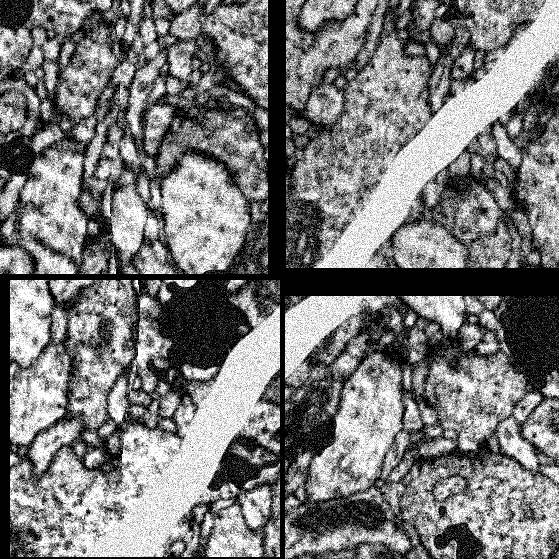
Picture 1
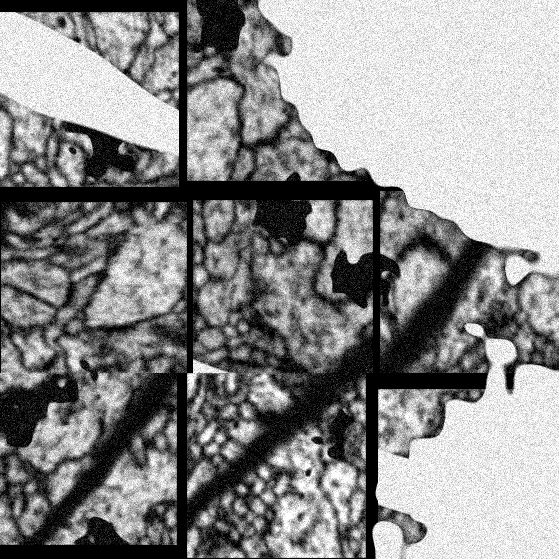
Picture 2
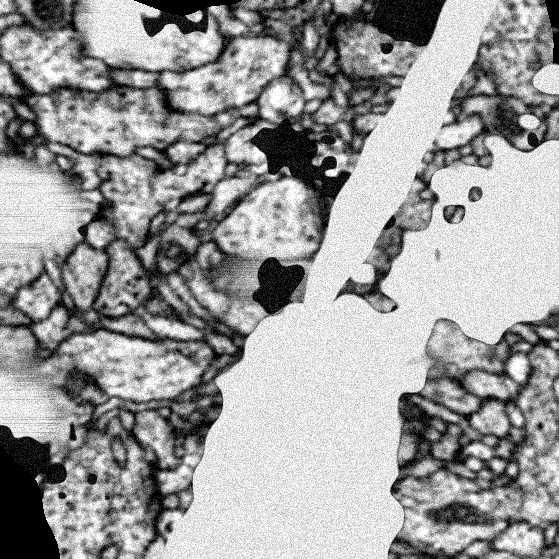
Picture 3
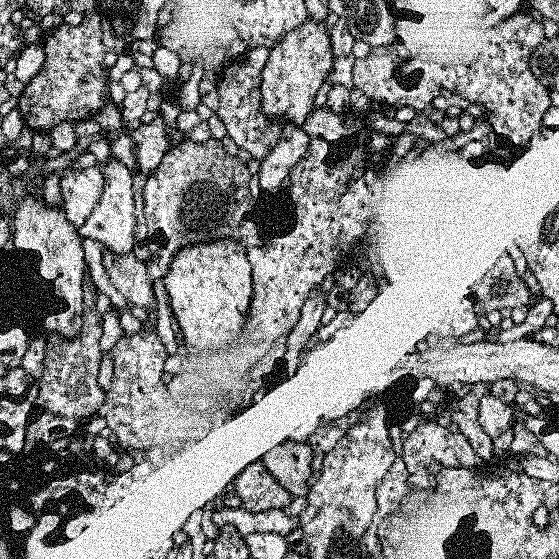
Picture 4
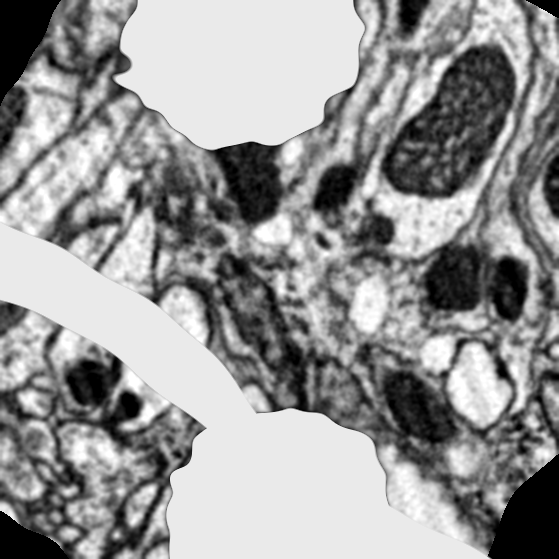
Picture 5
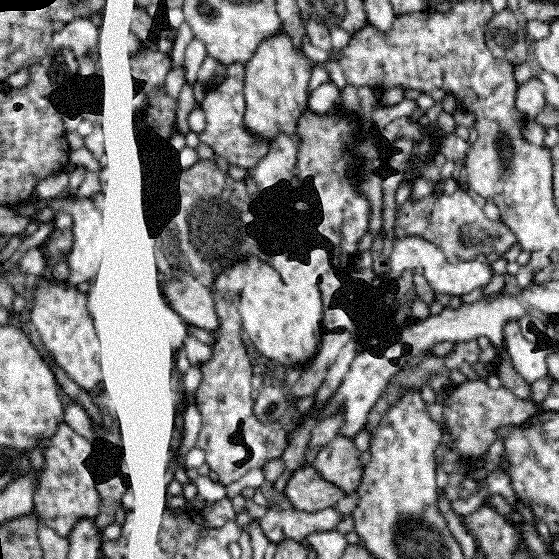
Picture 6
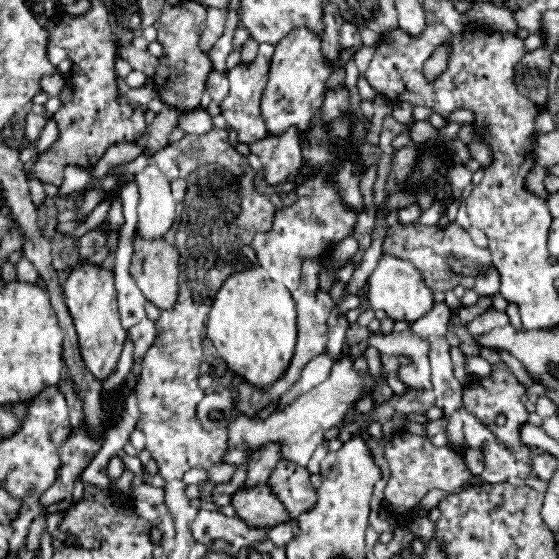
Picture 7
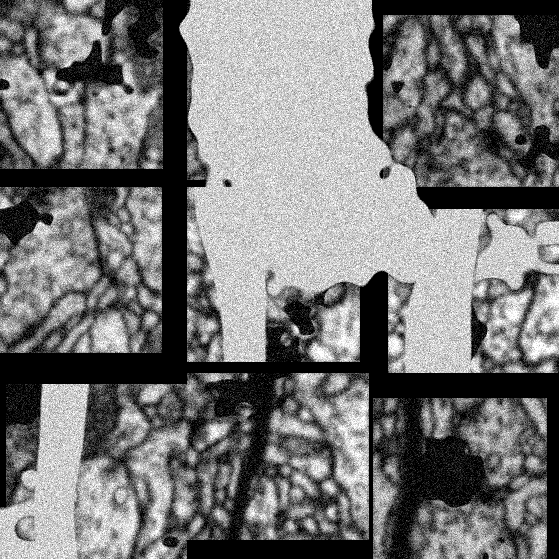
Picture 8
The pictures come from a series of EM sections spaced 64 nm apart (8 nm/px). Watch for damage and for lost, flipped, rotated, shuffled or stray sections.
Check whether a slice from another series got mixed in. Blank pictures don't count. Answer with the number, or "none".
5

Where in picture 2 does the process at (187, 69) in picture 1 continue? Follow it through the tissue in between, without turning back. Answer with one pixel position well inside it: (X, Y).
(215, 304)

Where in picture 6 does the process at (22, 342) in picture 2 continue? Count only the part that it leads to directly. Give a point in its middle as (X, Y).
(330, 545)

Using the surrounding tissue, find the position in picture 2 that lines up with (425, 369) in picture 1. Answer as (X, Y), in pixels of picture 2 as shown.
(179, 210)

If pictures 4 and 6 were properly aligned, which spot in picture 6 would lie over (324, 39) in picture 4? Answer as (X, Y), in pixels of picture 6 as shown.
(302, 37)

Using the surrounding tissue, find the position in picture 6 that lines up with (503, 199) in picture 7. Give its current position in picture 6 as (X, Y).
(499, 161)

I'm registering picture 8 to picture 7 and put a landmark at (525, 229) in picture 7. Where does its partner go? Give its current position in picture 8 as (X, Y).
(362, 410)

